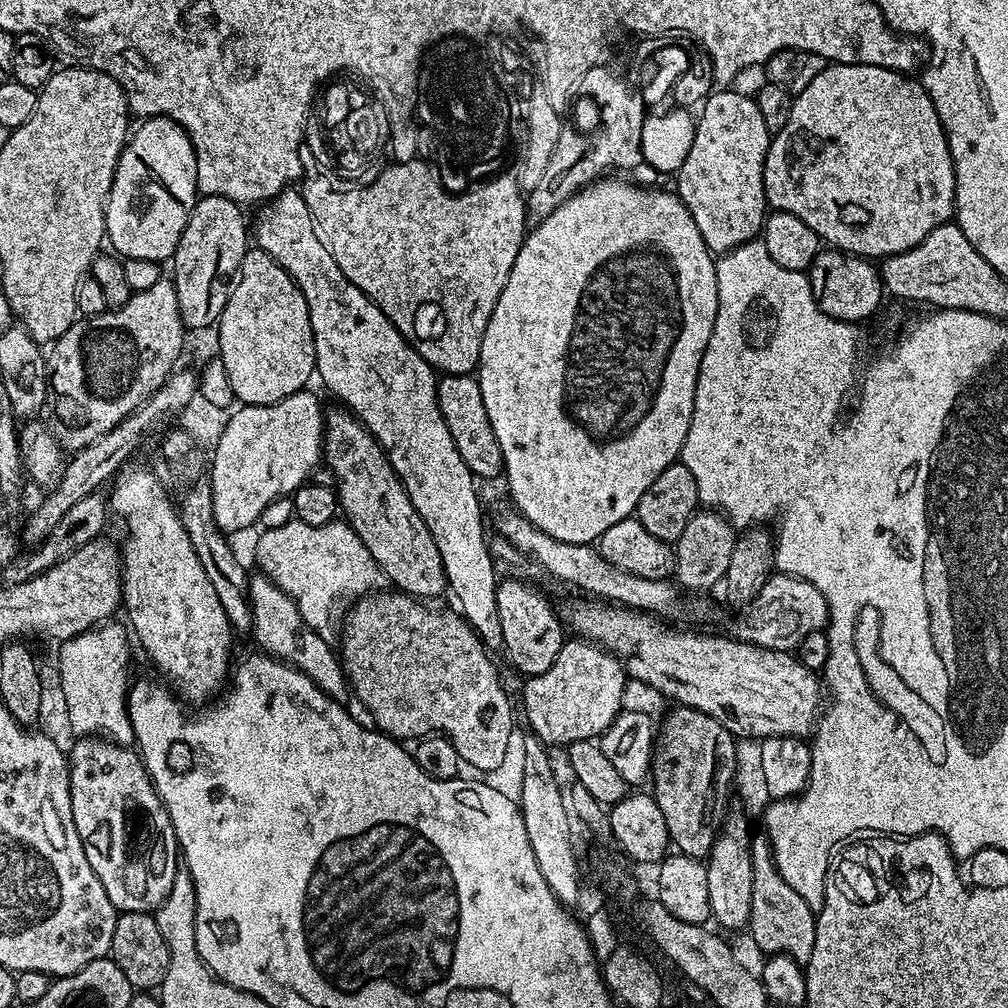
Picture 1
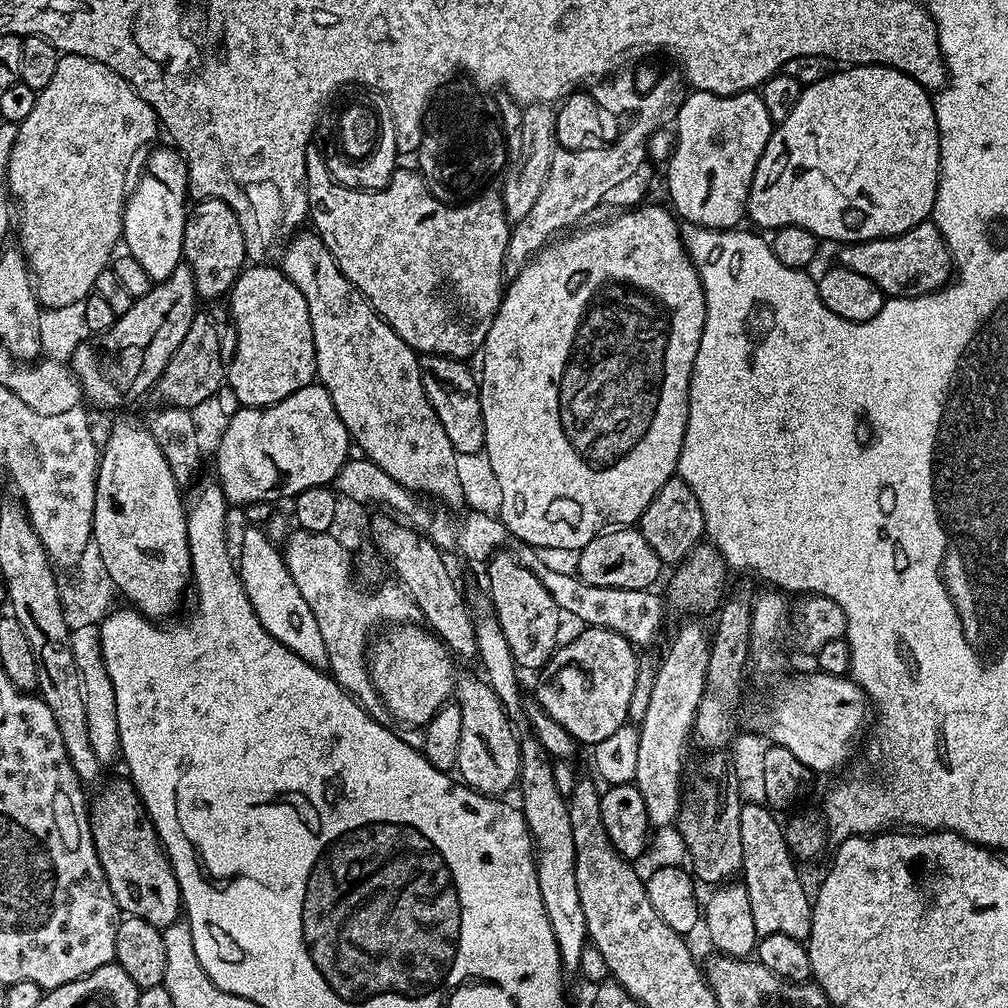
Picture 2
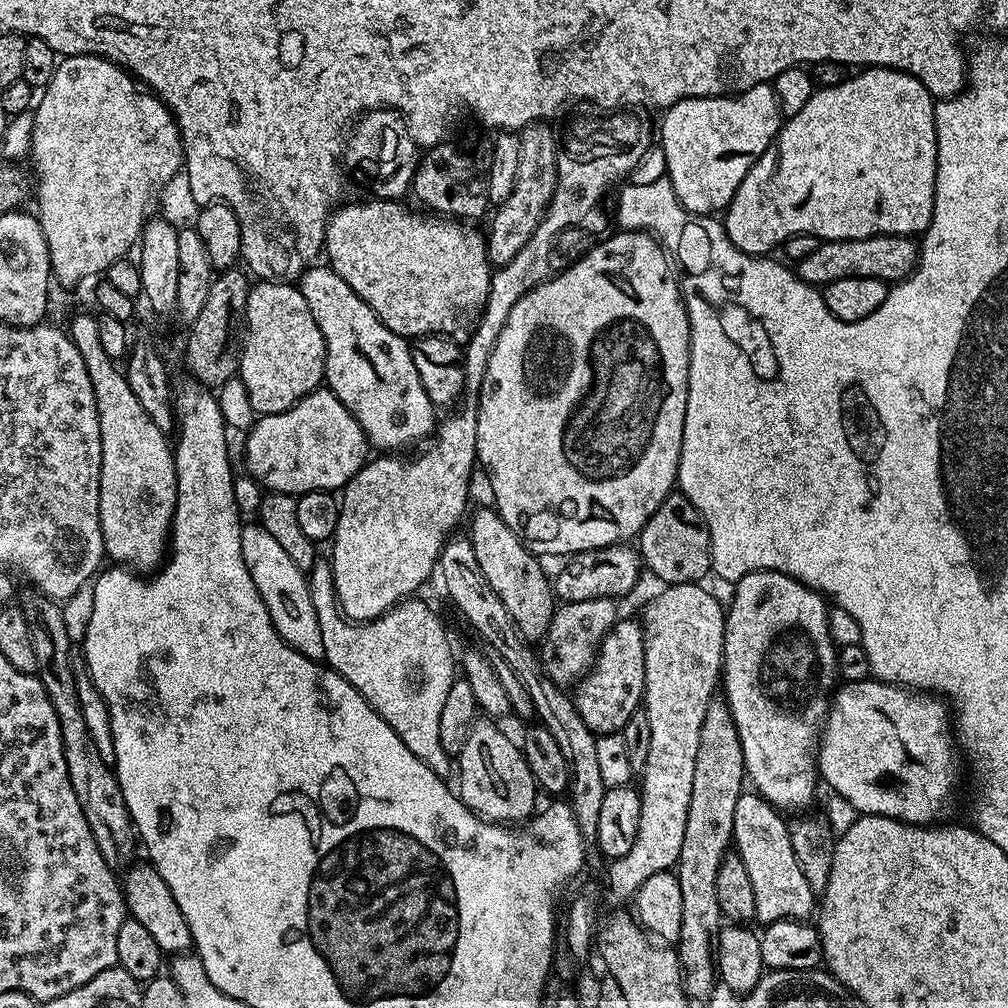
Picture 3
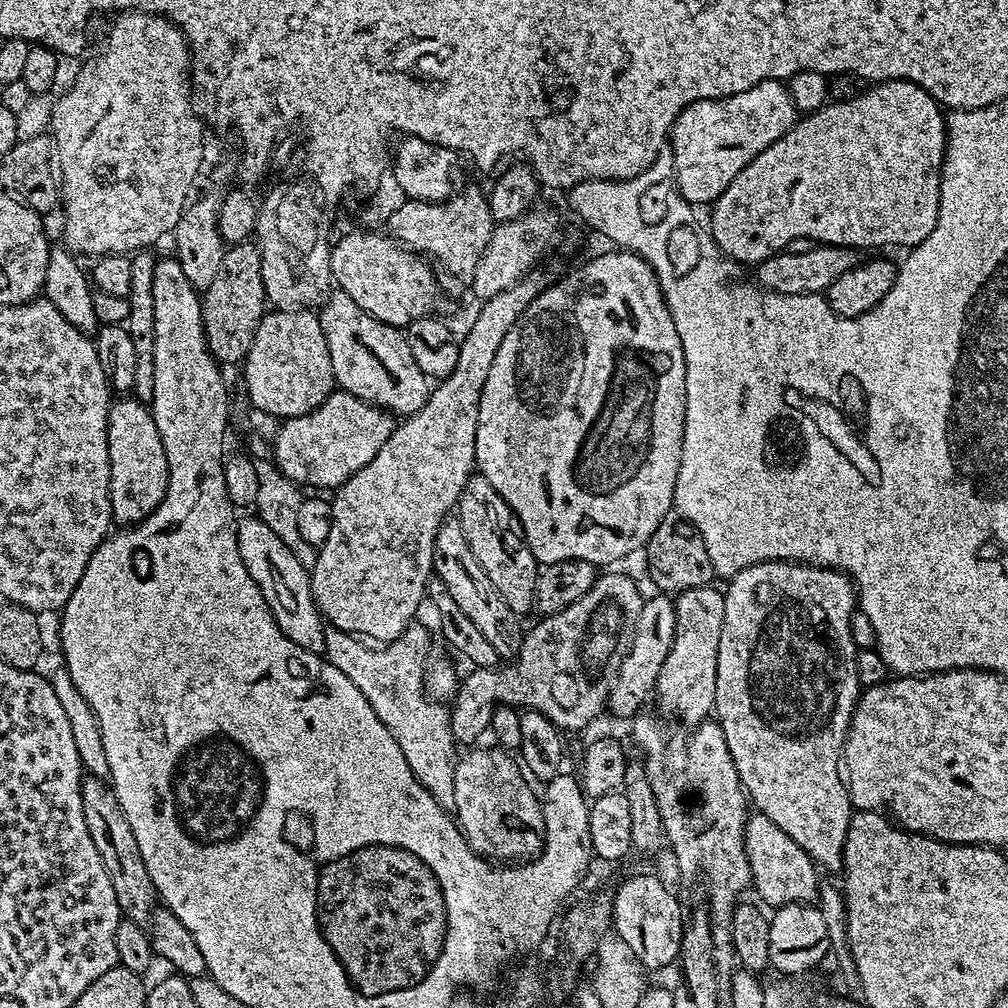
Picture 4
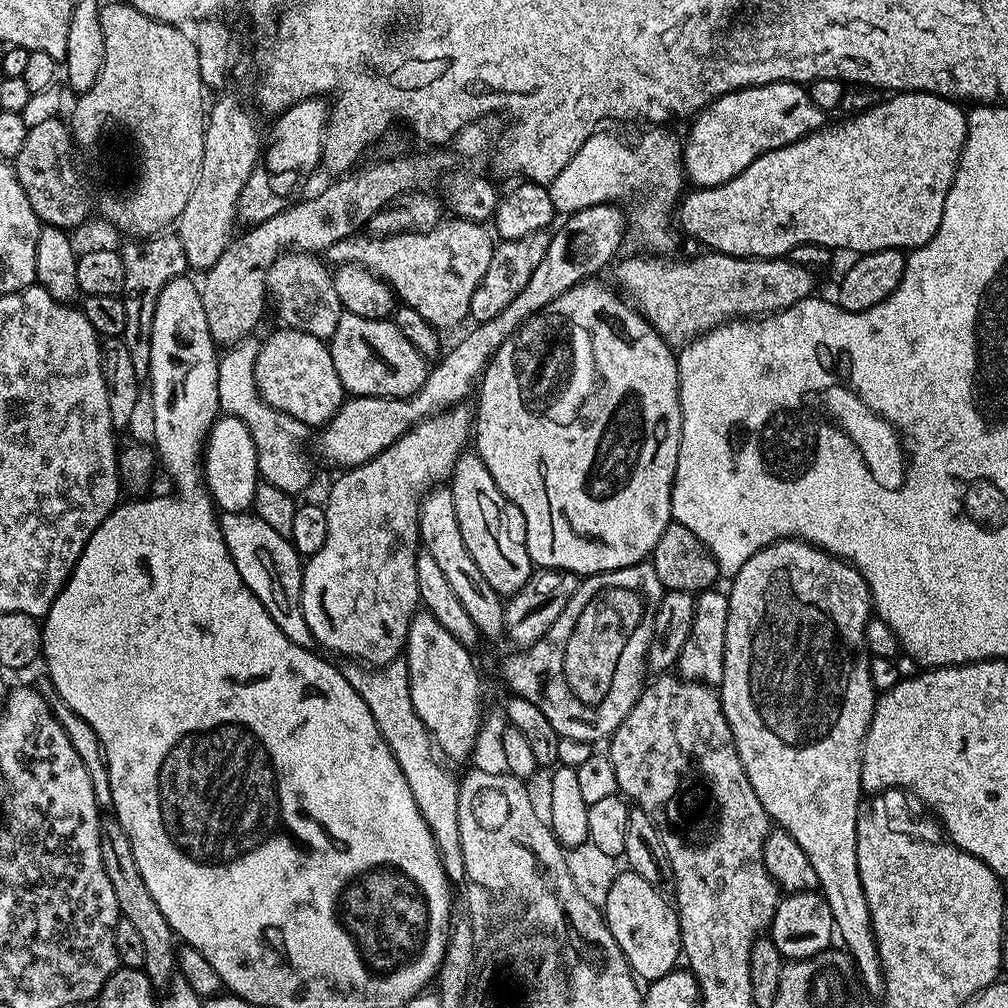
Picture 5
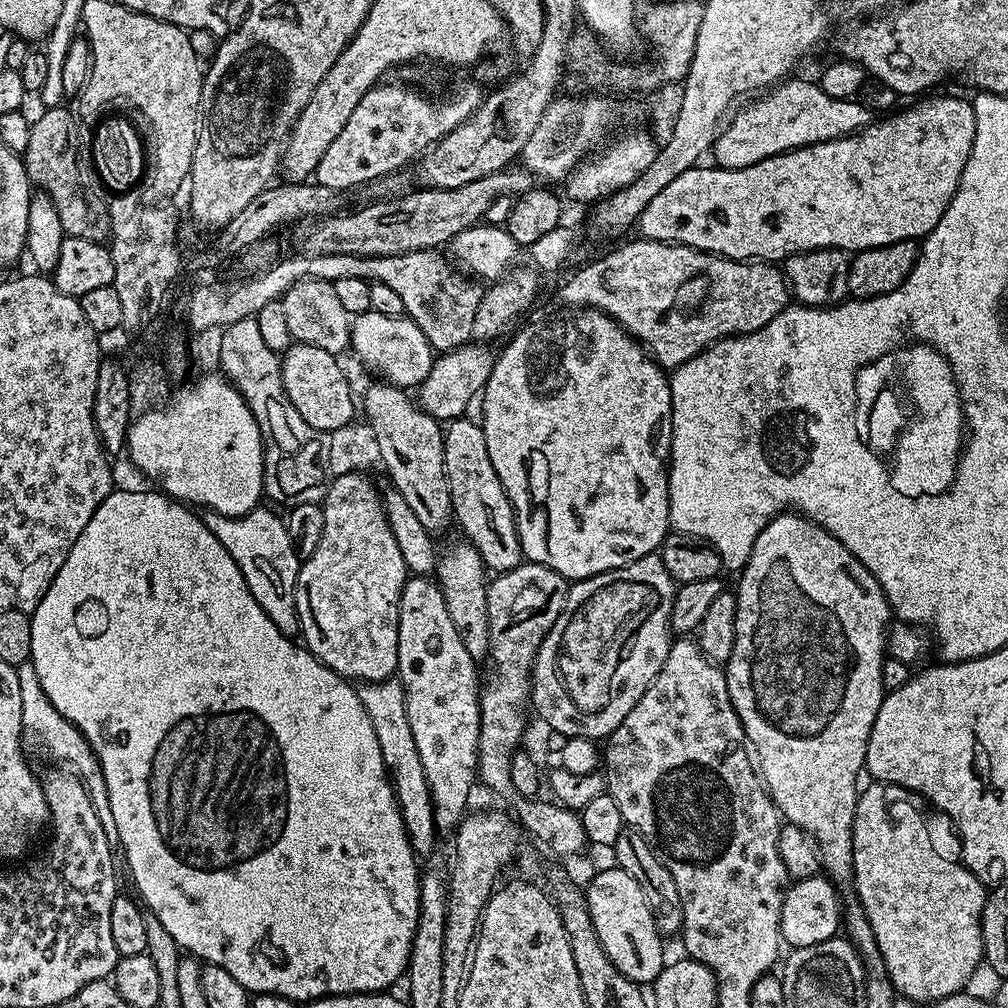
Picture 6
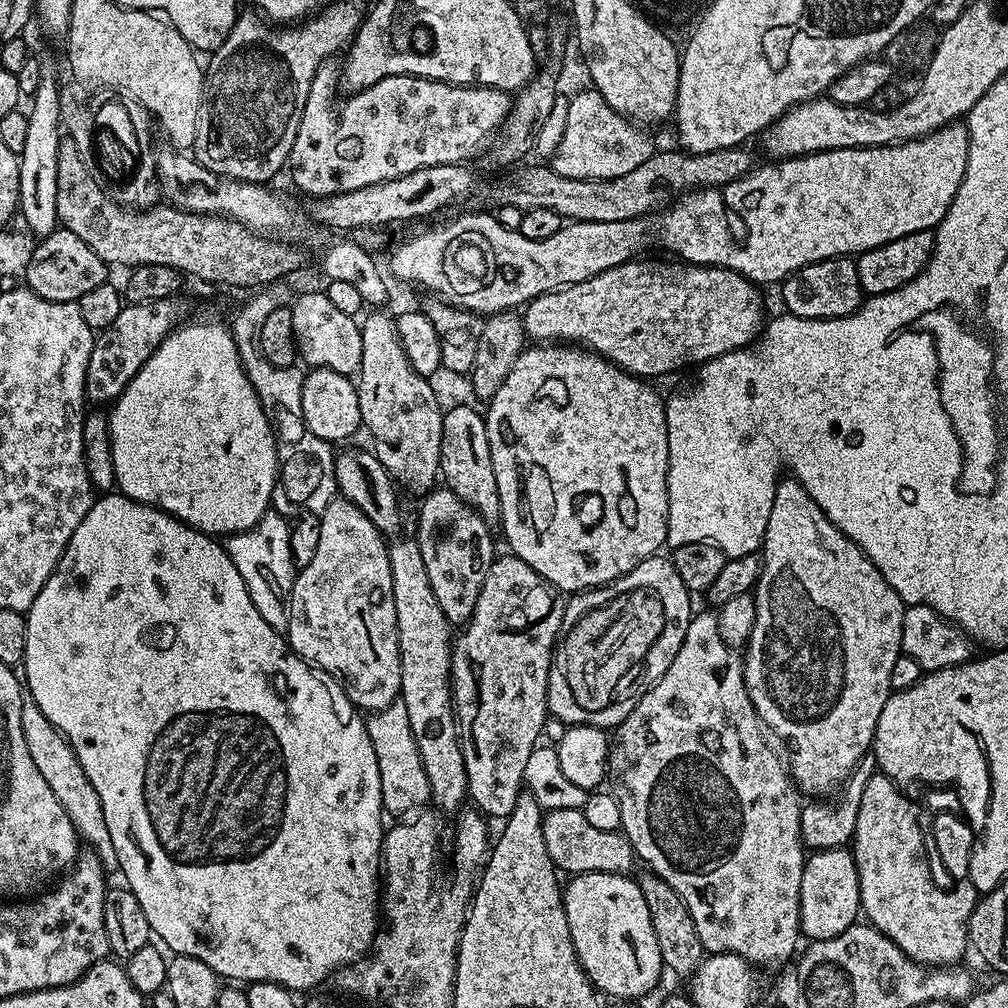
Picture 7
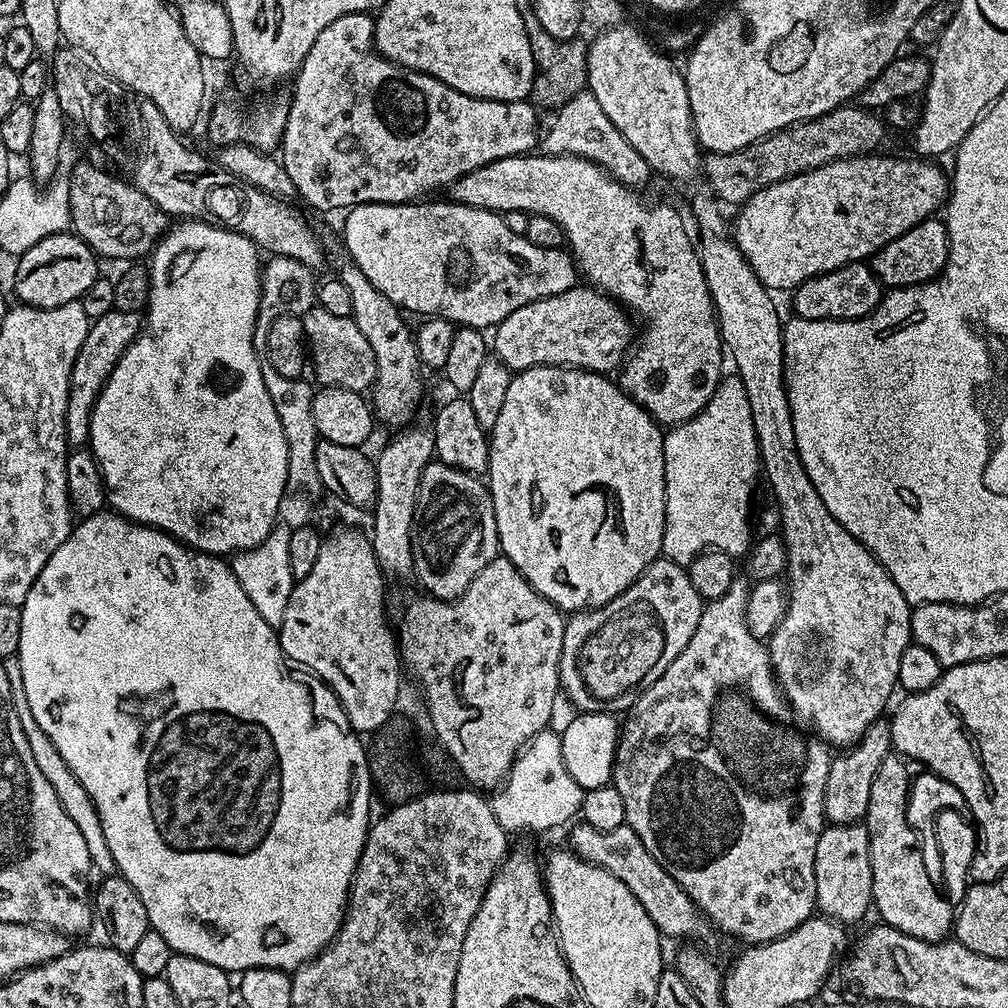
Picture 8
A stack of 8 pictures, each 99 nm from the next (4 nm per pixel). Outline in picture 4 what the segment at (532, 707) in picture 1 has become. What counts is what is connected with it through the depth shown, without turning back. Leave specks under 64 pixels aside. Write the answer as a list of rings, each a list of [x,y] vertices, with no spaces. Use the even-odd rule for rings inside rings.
[[[652,594],[645,599],[642,614],[638,616],[638,626],[634,630],[634,638],[630,642],[630,650],[626,658],[622,658],[622,666],[618,670],[618,678],[608,695],[607,711],[616,716],[632,718],[641,711],[640,708],[649,699],[653,699],[658,674],[662,674],[662,664],[666,662],[666,654],[670,654],[670,646],[676,633],[676,602],[668,594]]]

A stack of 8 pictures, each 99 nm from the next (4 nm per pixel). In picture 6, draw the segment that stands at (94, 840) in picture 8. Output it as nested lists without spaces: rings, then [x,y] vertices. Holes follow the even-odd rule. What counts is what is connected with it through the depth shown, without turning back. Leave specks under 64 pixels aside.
[[[31,662],[21,664],[16,668],[18,674],[18,687],[22,693],[22,718],[24,719],[24,732],[32,735],[50,755],[57,765],[71,770],[81,782],[84,783],[90,796],[90,802],[94,802],[94,810],[98,813],[98,822],[102,822],[102,831],[106,833],[106,842],[110,842],[113,850],[120,848],[118,838],[118,825],[114,822],[114,814],[110,811],[110,798],[106,794],[106,782],[102,778],[102,766],[90,746],[90,742],[79,730],[73,726],[46,698],[42,686],[38,682],[38,674]]]

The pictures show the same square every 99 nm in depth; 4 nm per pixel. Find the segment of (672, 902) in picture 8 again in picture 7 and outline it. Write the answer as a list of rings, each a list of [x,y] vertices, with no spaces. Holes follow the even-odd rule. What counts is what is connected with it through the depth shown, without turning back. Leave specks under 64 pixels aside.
[[[557,808],[543,813],[542,838],[546,838],[546,854],[561,873],[613,872],[619,876],[631,873],[632,863],[637,863],[636,851],[624,837],[623,831],[597,830],[591,822],[586,822],[579,808]]]

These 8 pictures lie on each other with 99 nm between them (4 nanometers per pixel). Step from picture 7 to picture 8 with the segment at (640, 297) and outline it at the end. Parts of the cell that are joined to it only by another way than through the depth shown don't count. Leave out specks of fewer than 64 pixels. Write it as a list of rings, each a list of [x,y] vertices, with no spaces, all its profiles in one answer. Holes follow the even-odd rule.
[[[573,286],[557,296],[547,296],[526,306],[518,306],[514,314],[495,325],[491,333],[493,336],[490,336],[490,348],[495,359],[513,373],[538,366],[615,373],[623,365],[633,343],[629,313],[611,296],[604,295],[595,287],[580,287]]]

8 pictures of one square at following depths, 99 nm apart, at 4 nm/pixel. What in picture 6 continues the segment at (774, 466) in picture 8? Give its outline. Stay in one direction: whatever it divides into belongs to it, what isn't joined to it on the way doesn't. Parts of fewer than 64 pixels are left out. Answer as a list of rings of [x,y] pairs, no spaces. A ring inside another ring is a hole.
[[[792,510],[775,516],[764,527],[762,534],[758,534],[758,538],[750,550],[750,558],[745,562],[739,576],[740,585],[735,585],[734,588],[738,602],[736,637],[734,638],[734,650],[726,665],[730,702],[742,722],[745,737],[754,749],[759,775],[764,781],[768,795],[776,803],[776,809],[779,810],[781,817],[787,823],[806,830],[819,842],[820,862],[823,871],[833,884],[837,886],[851,885],[853,883],[852,867],[854,866],[852,827],[854,826],[858,795],[856,783],[860,780],[860,772],[862,776],[865,771],[864,759],[868,749],[870,730],[874,726],[874,718],[878,714],[886,695],[882,686],[882,666],[886,659],[888,625],[893,619],[892,608],[888,605],[888,599],[882,586],[876,580],[875,572],[871,572],[868,565],[860,561],[859,556],[850,554],[850,550],[846,550],[844,542],[834,538],[834,534],[827,532],[823,526]]]

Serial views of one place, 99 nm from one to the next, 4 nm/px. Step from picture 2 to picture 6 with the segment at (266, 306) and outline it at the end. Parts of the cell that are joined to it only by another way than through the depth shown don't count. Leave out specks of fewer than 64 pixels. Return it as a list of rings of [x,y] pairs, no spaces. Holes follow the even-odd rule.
[[[293,343],[282,353],[280,370],[282,372],[282,386],[286,390],[286,398],[294,402],[294,410],[302,414],[302,418],[319,432],[329,434],[351,424],[352,388],[340,369],[340,364],[333,353],[318,350],[318,346]]]

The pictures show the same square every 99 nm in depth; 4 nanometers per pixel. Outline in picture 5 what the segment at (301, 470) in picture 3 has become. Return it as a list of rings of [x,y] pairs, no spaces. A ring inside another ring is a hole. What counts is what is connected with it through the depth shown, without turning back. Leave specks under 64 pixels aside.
[[[599,204],[586,210],[578,210],[567,217],[560,229],[551,233],[552,241],[546,250],[546,258],[538,262],[534,274],[526,286],[502,314],[495,318],[479,321],[452,349],[445,351],[429,367],[426,382],[413,396],[352,396],[319,429],[320,452],[332,464],[341,464],[341,469],[356,468],[373,460],[383,448],[389,448],[402,434],[406,434],[419,422],[428,417],[445,412],[456,404],[463,404],[466,397],[477,387],[484,369],[492,360],[496,349],[520,329],[528,317],[542,311],[554,298],[566,294],[576,284],[595,277],[599,268],[613,263],[612,255],[620,248],[626,228],[626,212],[616,204]]]

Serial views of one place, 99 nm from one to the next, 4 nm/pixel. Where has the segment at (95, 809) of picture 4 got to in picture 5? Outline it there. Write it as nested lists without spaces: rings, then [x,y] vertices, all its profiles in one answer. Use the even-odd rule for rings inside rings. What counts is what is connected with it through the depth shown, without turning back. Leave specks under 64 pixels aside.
[[[101,815],[100,845],[102,846],[102,866],[106,866],[106,875],[110,878],[110,886],[114,886],[114,898],[118,898],[120,915],[123,919],[131,922],[137,928],[138,935],[142,937],[146,958],[143,966],[144,973],[150,978],[153,989],[167,989],[177,971],[178,940],[166,922],[162,910],[158,910],[158,902],[154,902],[146,882],[142,882],[142,874],[138,871],[138,862],[134,862],[134,850],[130,846],[130,838],[126,834],[126,830],[122,830],[115,815]]]

